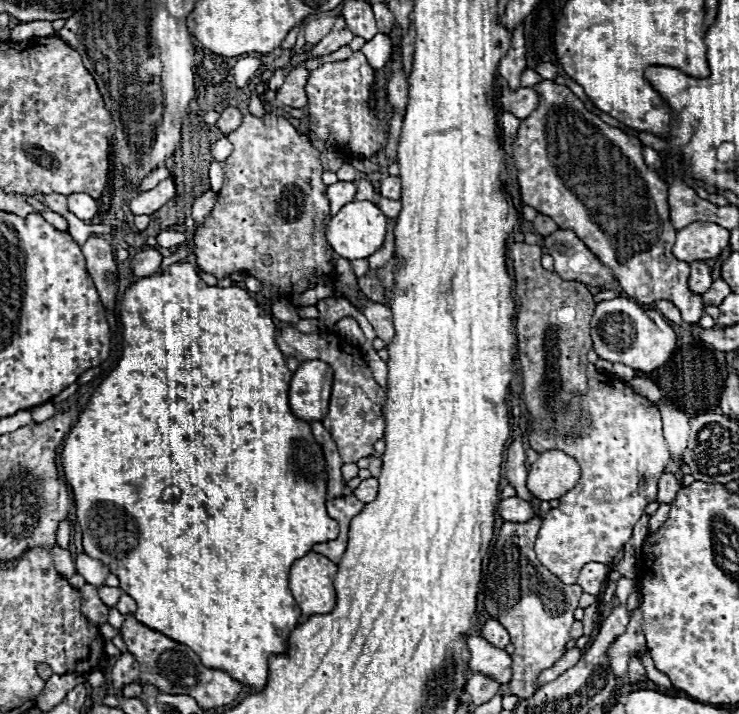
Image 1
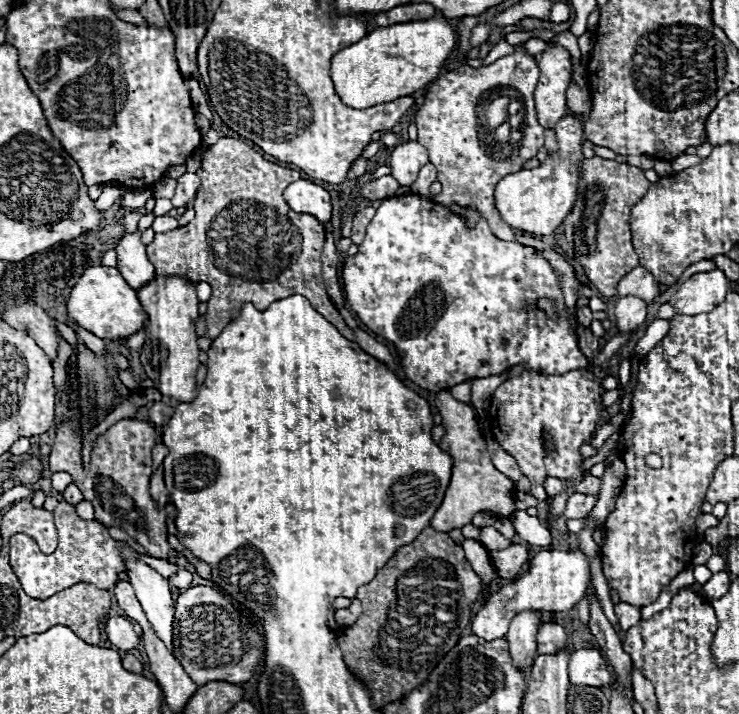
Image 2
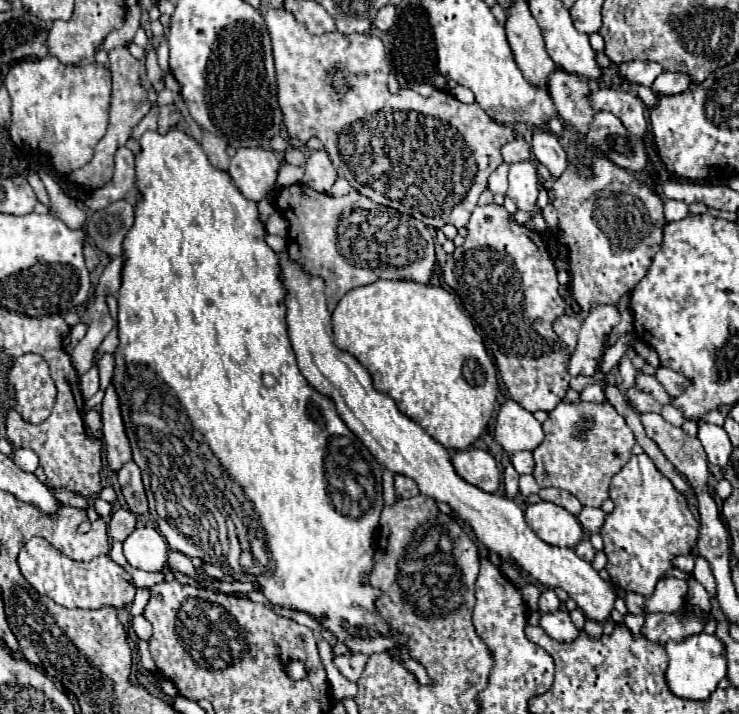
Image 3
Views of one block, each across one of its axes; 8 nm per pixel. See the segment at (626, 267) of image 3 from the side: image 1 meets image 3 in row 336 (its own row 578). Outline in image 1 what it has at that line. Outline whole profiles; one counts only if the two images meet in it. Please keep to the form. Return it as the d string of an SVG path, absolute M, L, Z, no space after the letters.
M588 364L586 374L588 374L588 390L582 398L578 398L572 404L572 416L588 412L592 418L592 432L576 440L554 438L556 450L562 450L578 460L582 476L574 488L574 494L562 496L560 506L552 508L546 514L544 524L536 538L538 560L566 584L576 584L582 566L588 562L610 564L614 560L614 556L630 540L632 528L644 514L644 508L656 500L658 480L666 472L666 466L670 462L670 452L662 436L662 416L658 404L650 402L640 394L634 394L632 388L622 380L600 374L594 368L594 364Z

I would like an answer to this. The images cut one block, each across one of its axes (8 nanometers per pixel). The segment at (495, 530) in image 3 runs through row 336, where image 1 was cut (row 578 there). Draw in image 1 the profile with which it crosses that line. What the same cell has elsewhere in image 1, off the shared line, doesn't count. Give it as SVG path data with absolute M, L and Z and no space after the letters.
M310 552L292 564L290 590L302 610L302 614L328 614L336 604L336 592L332 580L338 566L322 554Z

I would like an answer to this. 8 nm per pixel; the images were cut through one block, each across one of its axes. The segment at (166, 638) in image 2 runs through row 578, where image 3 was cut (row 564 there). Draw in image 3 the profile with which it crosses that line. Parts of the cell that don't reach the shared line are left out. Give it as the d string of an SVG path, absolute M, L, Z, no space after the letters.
M138 526L124 542L124 556L132 568L160 572L168 560L168 544L158 530Z

